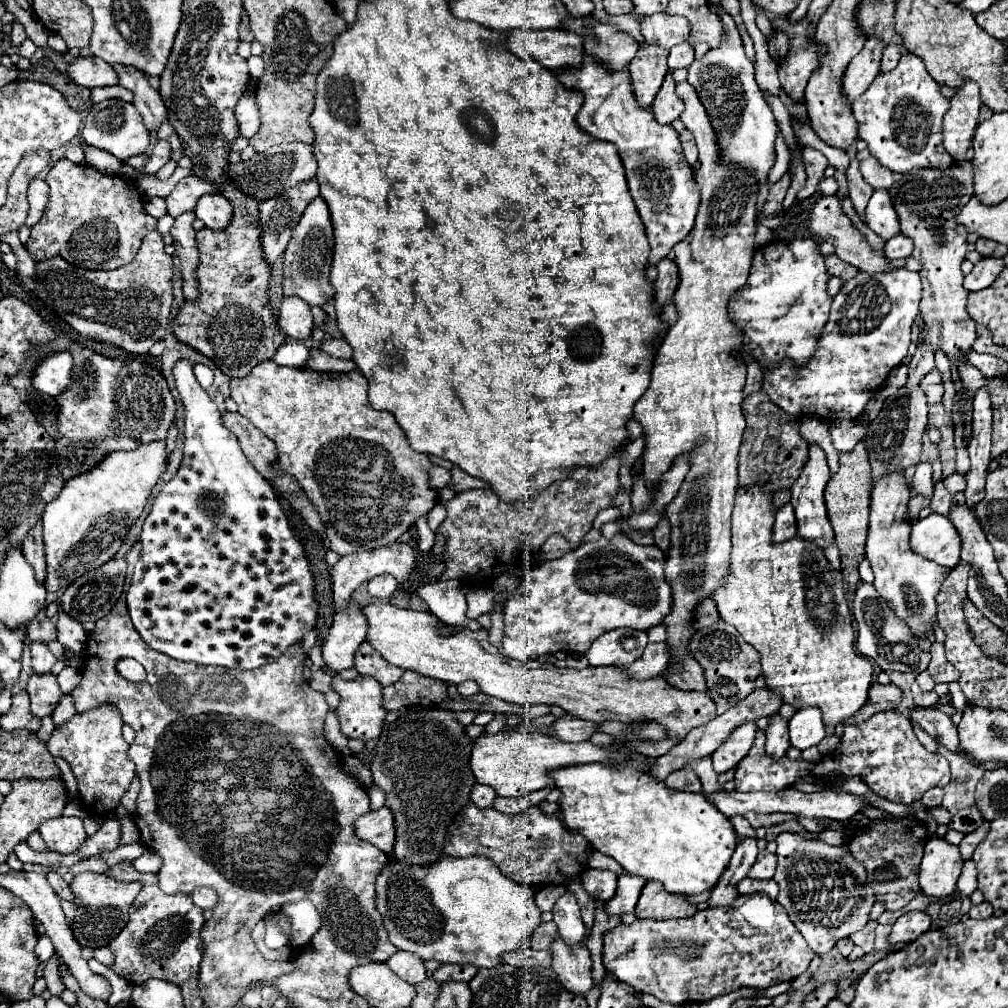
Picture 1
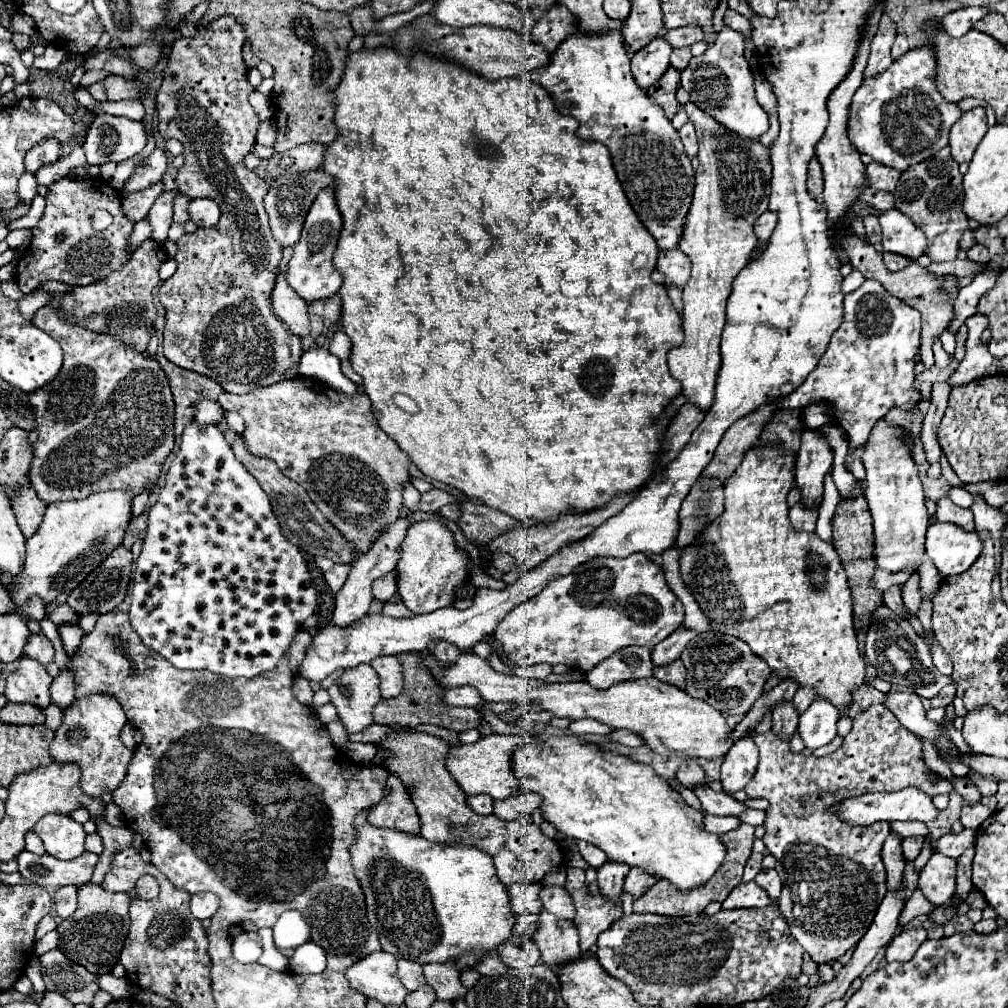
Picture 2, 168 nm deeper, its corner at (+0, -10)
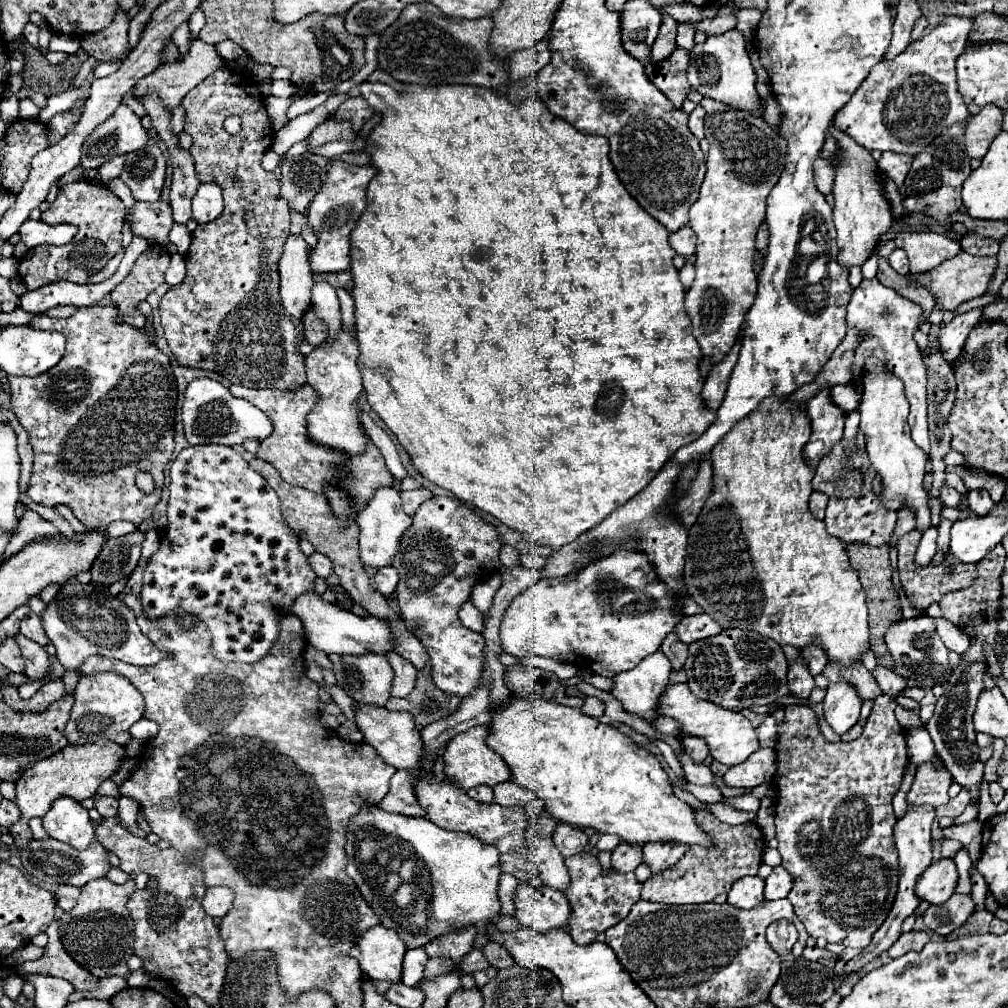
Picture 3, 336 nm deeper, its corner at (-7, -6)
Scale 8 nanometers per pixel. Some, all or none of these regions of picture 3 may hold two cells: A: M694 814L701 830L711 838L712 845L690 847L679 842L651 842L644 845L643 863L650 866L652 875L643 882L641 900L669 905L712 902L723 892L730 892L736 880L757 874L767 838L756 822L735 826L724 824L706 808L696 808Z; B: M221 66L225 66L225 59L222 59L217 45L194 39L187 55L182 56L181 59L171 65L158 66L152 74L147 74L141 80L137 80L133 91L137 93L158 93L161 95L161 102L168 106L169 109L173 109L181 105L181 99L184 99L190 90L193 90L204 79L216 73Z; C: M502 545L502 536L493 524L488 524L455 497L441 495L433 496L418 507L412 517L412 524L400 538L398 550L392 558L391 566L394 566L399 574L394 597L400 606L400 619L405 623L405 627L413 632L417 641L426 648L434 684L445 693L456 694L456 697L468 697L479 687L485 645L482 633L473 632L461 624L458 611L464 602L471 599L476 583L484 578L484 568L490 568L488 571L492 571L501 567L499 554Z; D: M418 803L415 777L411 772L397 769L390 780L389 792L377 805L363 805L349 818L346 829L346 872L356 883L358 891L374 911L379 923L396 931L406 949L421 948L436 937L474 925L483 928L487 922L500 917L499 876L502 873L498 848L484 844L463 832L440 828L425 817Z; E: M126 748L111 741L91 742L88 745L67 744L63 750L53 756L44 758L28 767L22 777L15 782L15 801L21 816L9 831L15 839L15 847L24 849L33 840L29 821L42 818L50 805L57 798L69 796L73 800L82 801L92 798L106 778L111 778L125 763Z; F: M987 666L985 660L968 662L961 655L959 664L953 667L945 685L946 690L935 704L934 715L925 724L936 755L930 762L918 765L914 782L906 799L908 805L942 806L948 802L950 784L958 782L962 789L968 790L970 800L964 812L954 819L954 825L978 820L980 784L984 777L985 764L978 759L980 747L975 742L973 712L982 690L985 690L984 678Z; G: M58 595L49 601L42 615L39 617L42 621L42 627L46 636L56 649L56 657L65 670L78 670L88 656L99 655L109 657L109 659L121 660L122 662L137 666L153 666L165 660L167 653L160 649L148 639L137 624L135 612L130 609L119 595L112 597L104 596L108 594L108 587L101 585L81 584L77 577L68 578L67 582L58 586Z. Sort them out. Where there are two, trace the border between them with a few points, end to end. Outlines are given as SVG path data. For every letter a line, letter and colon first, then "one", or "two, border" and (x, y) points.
A: two, border (691, 848), (674, 865), (669, 865), (659, 872), (652, 873)
B: one
C: one
D: two, border (377, 805), (385, 811), (394, 811), (414, 817), (424, 817)
E: one
F: two, border (936, 753), (944, 767), (953, 781)
G: one

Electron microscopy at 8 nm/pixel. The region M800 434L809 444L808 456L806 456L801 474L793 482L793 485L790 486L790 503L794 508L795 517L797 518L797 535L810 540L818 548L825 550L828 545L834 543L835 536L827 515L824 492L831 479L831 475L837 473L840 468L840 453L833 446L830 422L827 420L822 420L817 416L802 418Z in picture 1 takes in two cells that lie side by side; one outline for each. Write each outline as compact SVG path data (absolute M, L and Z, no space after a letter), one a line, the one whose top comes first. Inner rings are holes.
M817 416L804 417L800 424L800 434L808 444L815 444L823 449L831 475L837 473L840 468L840 453L833 446L830 422Z
M809 444L808 456L806 456L805 465L801 470L801 474L797 480L790 486L791 499L797 518L798 531L797 535L810 540L812 544L816 544L818 548L826 549L828 545L834 543L835 536L833 528L827 515L827 507L824 500L825 487L831 479L828 462L825 452L820 446Z

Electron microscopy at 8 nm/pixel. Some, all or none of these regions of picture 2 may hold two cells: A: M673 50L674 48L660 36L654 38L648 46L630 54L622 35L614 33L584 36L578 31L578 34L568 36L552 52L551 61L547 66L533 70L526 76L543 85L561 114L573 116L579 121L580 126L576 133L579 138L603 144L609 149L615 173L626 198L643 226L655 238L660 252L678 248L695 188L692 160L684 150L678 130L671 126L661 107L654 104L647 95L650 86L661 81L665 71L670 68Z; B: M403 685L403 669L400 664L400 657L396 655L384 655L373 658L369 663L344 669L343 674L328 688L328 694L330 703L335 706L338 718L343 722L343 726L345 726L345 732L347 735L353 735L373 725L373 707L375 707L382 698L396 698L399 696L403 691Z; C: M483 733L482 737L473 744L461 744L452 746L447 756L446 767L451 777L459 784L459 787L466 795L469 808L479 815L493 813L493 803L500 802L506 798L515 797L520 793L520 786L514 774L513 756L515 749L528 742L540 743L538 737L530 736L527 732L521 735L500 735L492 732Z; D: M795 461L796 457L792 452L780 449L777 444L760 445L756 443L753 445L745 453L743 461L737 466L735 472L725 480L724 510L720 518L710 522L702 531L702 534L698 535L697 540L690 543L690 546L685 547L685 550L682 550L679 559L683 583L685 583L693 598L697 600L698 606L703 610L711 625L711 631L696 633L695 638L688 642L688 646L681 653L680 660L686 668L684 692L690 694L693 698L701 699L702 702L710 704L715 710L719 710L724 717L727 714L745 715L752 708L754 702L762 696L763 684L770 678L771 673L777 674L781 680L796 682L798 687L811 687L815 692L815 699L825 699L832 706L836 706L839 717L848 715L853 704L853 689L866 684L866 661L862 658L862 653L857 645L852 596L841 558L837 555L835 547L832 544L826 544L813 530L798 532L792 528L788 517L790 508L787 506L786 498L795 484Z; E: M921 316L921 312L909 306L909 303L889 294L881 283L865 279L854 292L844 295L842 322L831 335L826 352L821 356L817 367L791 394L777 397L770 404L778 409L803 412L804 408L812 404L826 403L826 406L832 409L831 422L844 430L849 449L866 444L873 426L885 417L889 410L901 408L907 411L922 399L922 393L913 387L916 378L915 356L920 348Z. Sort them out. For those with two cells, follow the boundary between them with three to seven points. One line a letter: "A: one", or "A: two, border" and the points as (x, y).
A: two, border (631, 54), (629, 57), (629, 68), (632, 78), (646, 91)
B: two, border (369, 663), (377, 674), (379, 691), (382, 697)
C: two, border (466, 795), (486, 793), (494, 801)
D: two, border (711, 629), (742, 639), (766, 663), (772, 672)
E: one

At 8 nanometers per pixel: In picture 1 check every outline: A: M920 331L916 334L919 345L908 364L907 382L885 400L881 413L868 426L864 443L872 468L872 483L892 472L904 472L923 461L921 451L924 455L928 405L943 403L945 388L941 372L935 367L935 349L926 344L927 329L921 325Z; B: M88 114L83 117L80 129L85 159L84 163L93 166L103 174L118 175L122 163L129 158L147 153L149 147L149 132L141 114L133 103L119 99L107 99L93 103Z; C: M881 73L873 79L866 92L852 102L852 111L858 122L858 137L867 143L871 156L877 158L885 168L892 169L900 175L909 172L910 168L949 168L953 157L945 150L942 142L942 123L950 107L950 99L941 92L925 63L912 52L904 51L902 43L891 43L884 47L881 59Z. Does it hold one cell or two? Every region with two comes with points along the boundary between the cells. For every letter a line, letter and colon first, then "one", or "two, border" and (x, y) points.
A: two, border (935, 368), (919, 384), (924, 391), (928, 404)
B: two, border (84, 144), (86, 143), (112, 153), (121, 163)
C: two, border (904, 51), (892, 69), (881, 72)

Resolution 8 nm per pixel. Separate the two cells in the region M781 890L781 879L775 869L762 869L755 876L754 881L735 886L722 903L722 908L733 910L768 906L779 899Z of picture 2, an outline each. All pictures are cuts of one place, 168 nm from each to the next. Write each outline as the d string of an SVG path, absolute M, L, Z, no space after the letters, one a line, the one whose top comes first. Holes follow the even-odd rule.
M762 869L754 878L755 883L776 902L779 899L782 883L775 869L764 870Z
M751 881L735 886L722 903L722 908L726 910L756 908L768 906L770 903L774 903L774 900L765 892L765 889L758 886L755 881Z

